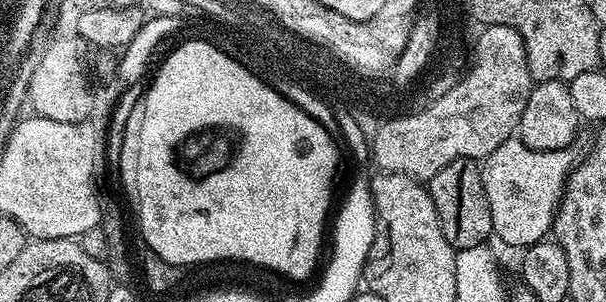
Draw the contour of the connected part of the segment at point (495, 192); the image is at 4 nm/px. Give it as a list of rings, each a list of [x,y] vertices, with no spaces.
[[[520,137],[508,138],[495,152],[491,152],[483,159],[481,166],[481,183],[487,192],[487,204],[491,204],[492,237],[506,242],[509,246],[524,248],[534,246],[542,241],[553,229],[553,218],[557,214],[557,206],[565,191],[565,182],[575,165],[574,151],[567,150],[536,150],[527,148]]]

